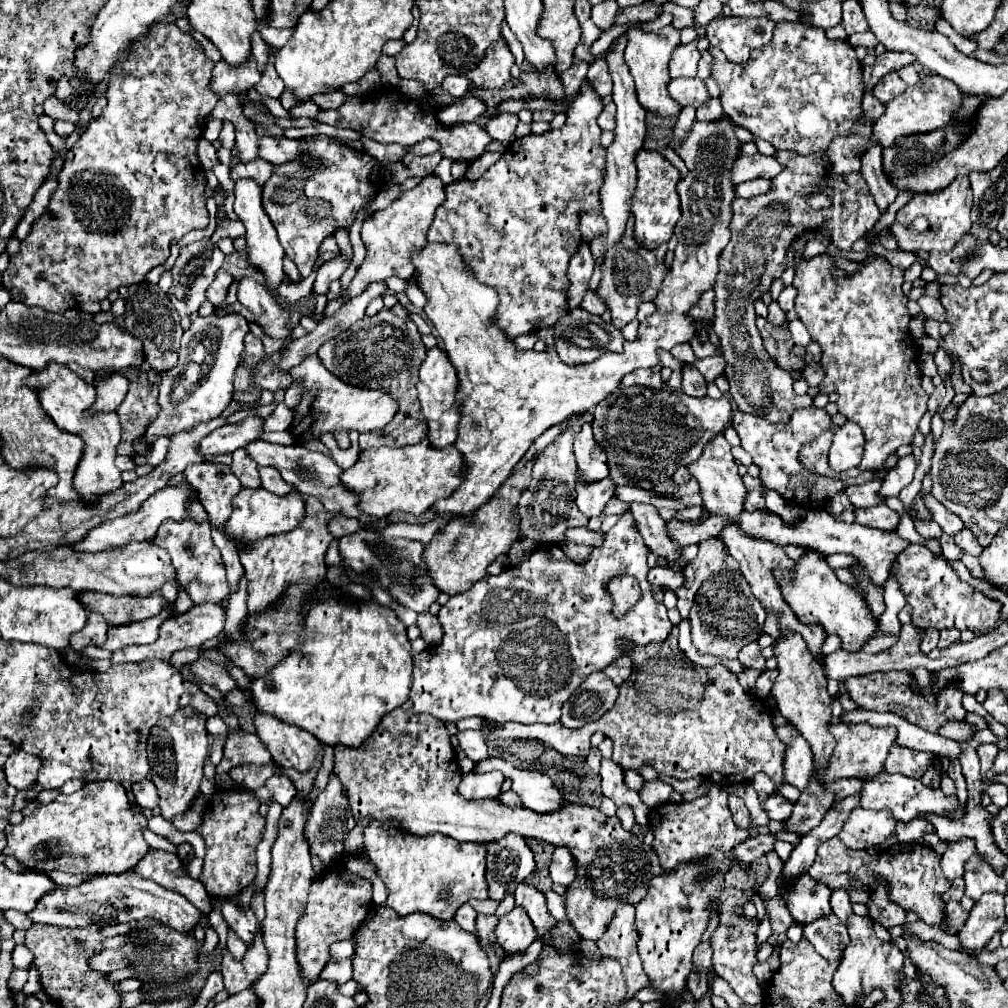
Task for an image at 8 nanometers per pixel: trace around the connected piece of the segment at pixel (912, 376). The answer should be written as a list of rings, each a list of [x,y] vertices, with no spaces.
[[[828,254],[804,258],[800,266],[796,268],[794,276],[794,288],[798,290],[796,296],[796,312],[800,320],[804,322],[806,330],[810,332],[812,340],[820,344],[822,348],[822,368],[826,372],[824,380],[820,382],[818,390],[820,394],[838,394],[838,412],[844,414],[850,422],[856,422],[864,432],[864,456],[862,462],[856,468],[850,468],[846,472],[834,472],[828,464],[828,450],[832,446],[834,432],[824,432],[818,436],[812,444],[802,446],[800,460],[806,468],[810,468],[816,474],[828,476],[828,478],[852,478],[858,476],[864,470],[884,470],[886,460],[890,454],[896,454],[896,450],[904,444],[912,444],[914,434],[918,430],[920,418],[926,414],[926,402],[928,394],[922,388],[922,372],[918,368],[918,342],[908,332],[910,314],[906,310],[906,294],[902,292],[904,282],[904,270],[894,268],[886,258],[878,254],[868,254],[864,260],[862,270],[846,276],[846,278],[834,278],[832,270],[836,268],[836,262]]]

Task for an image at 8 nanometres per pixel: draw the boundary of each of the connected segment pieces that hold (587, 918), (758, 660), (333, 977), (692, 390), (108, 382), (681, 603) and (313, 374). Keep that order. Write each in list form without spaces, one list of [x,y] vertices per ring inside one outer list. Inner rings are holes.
[[[410,700],[402,706],[388,712],[382,722],[378,724],[376,732],[358,748],[350,746],[334,746],[334,774],[338,774],[344,794],[350,802],[350,812],[354,814],[356,822],[362,818],[370,818],[378,824],[390,822],[390,832],[408,832],[416,836],[430,836],[430,834],[444,834],[454,838],[456,842],[492,842],[500,840],[504,834],[514,832],[524,838],[538,838],[550,842],[554,846],[564,846],[572,852],[576,860],[576,880],[566,888],[566,912],[580,934],[586,940],[598,940],[610,918],[614,918],[614,910],[620,902],[630,902],[636,906],[646,896],[646,886],[654,874],[662,874],[662,866],[654,848],[644,842],[630,842],[630,832],[622,828],[618,816],[604,816],[598,808],[582,806],[574,802],[562,802],[558,810],[552,814],[534,814],[532,810],[522,808],[508,808],[498,804],[498,800],[466,800],[458,794],[458,784],[462,780],[460,766],[456,762],[456,754],[452,748],[450,734],[438,718],[430,718],[430,714],[414,714]]]
[[[750,642],[746,644],[740,654],[738,654],[738,660],[744,668],[756,668],[756,670],[762,670],[764,668],[764,656],[760,654],[760,648],[756,642]]]
[[[346,958],[342,962],[330,962],[330,966],[326,966],[326,970],[322,970],[322,978],[330,978],[330,982],[338,982],[338,984],[348,982],[352,978],[350,958]]]
[[[684,364],[682,366],[682,390],[688,394],[688,396],[704,396],[706,394],[706,380],[704,376],[698,372],[696,366],[692,364]]]
[[[118,372],[104,378],[98,376],[94,380],[94,386],[98,396],[94,406],[88,410],[88,416],[96,416],[102,412],[116,412],[116,408],[122,404],[122,400],[128,394],[128,380]]]
[[[708,538],[698,544],[698,556],[684,566],[684,576],[686,582],[684,586],[676,592],[678,594],[678,610],[682,618],[688,618],[690,606],[694,602],[694,596],[700,588],[700,584],[714,572],[720,572],[724,566],[724,558],[728,556],[728,550],[722,542],[722,538]]]
[[[316,354],[306,356],[294,370],[290,370],[290,376],[296,384],[300,384],[302,398],[300,404],[294,408],[294,422],[288,428],[290,436],[296,442],[320,442],[320,436],[324,432],[368,432],[368,430],[382,430],[396,414],[398,404],[388,396],[380,394],[378,390],[360,390],[354,386],[344,384],[334,374],[330,374],[320,358]]]

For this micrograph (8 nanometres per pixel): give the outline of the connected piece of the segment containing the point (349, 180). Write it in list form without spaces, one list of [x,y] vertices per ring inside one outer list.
[[[332,136],[300,140],[300,150],[304,154],[298,160],[274,168],[272,178],[262,186],[262,206],[278,232],[286,256],[306,278],[314,268],[320,242],[338,228],[351,226],[356,212],[374,198],[376,188],[368,176],[376,160],[370,154],[344,148],[342,140]]]

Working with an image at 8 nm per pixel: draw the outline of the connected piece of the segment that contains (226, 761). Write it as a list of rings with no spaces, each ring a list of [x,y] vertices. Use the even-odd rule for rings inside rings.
[[[242,728],[230,730],[224,744],[224,758],[216,766],[216,774],[228,772],[240,764],[266,764],[270,762],[270,750],[256,742],[256,734]]]

